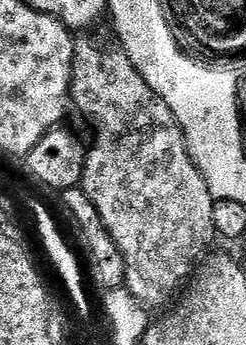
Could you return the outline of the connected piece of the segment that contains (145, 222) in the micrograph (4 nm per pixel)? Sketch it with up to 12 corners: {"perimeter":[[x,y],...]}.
{"perimeter":[[74,44],[80,187],[146,307],[215,241],[171,107],[120,48]]}

